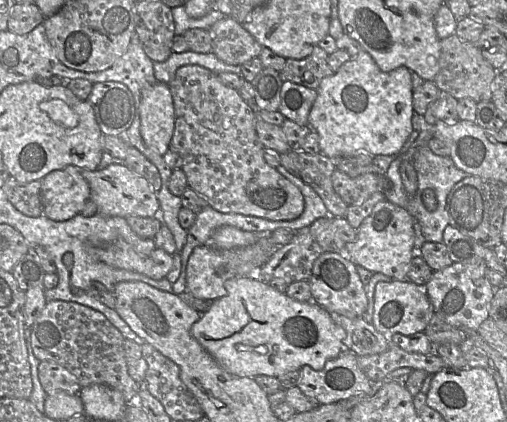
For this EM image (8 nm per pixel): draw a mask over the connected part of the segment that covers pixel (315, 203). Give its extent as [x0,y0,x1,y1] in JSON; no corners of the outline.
[276,164,330,231]

